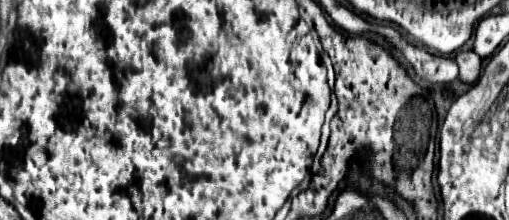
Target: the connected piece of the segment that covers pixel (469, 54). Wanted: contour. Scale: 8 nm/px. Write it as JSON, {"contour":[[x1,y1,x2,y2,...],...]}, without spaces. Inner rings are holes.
{"contour":[[462,51,456,55,456,63,460,67,460,81,464,83,474,83,480,75,480,67,482,67,482,59,474,53,474,51]]}

